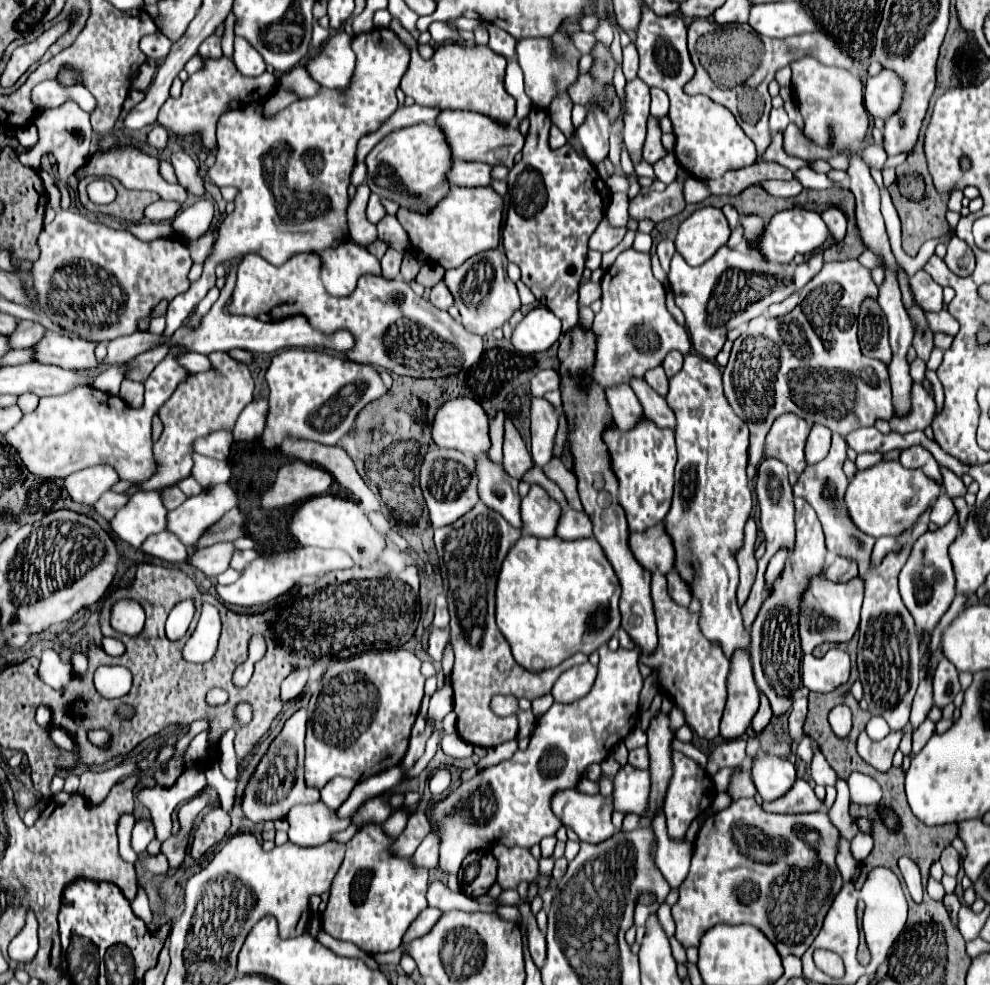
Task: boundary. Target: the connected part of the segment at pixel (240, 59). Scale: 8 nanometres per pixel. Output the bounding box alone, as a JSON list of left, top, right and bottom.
[232,38,266,76]

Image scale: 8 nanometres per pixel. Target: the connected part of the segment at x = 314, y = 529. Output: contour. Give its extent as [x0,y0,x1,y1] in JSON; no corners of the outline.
[288,494,384,566]

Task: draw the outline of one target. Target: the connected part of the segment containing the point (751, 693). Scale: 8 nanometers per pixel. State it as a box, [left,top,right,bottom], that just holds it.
[720,648,758,740]

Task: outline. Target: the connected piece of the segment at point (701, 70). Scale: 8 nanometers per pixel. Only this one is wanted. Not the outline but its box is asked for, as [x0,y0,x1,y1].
[686,18,854,154]

